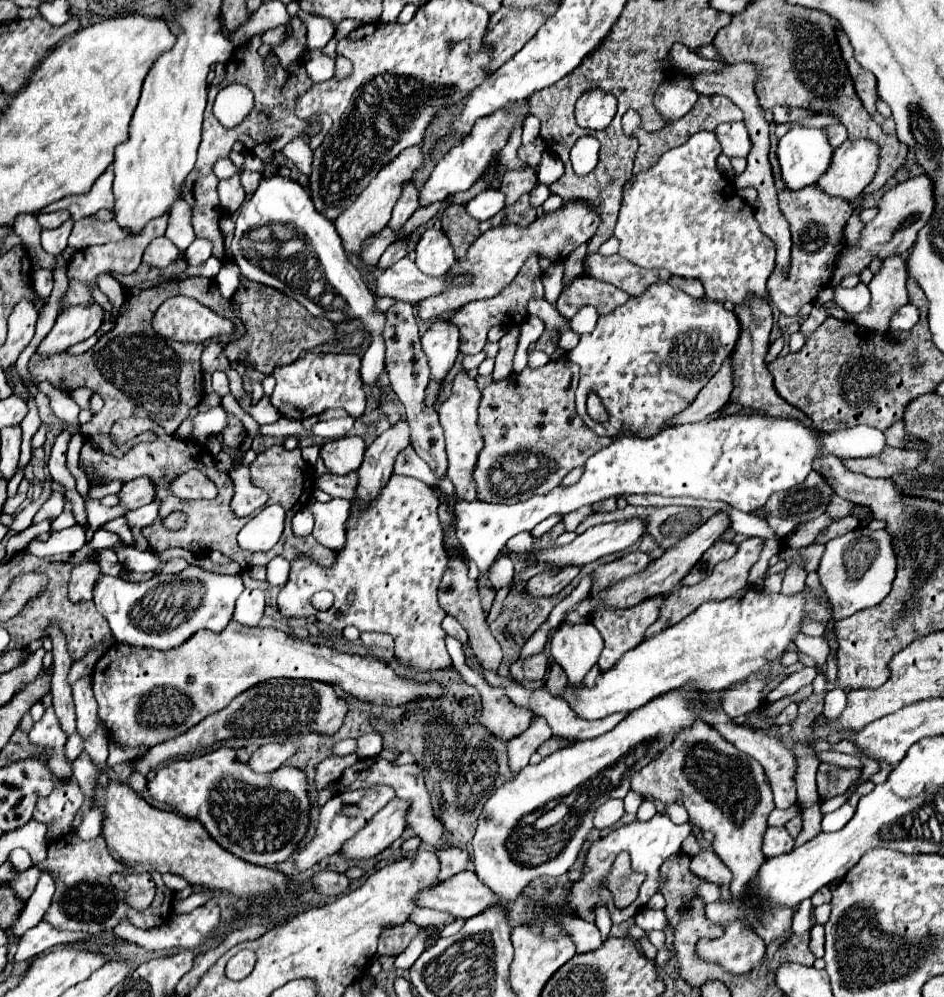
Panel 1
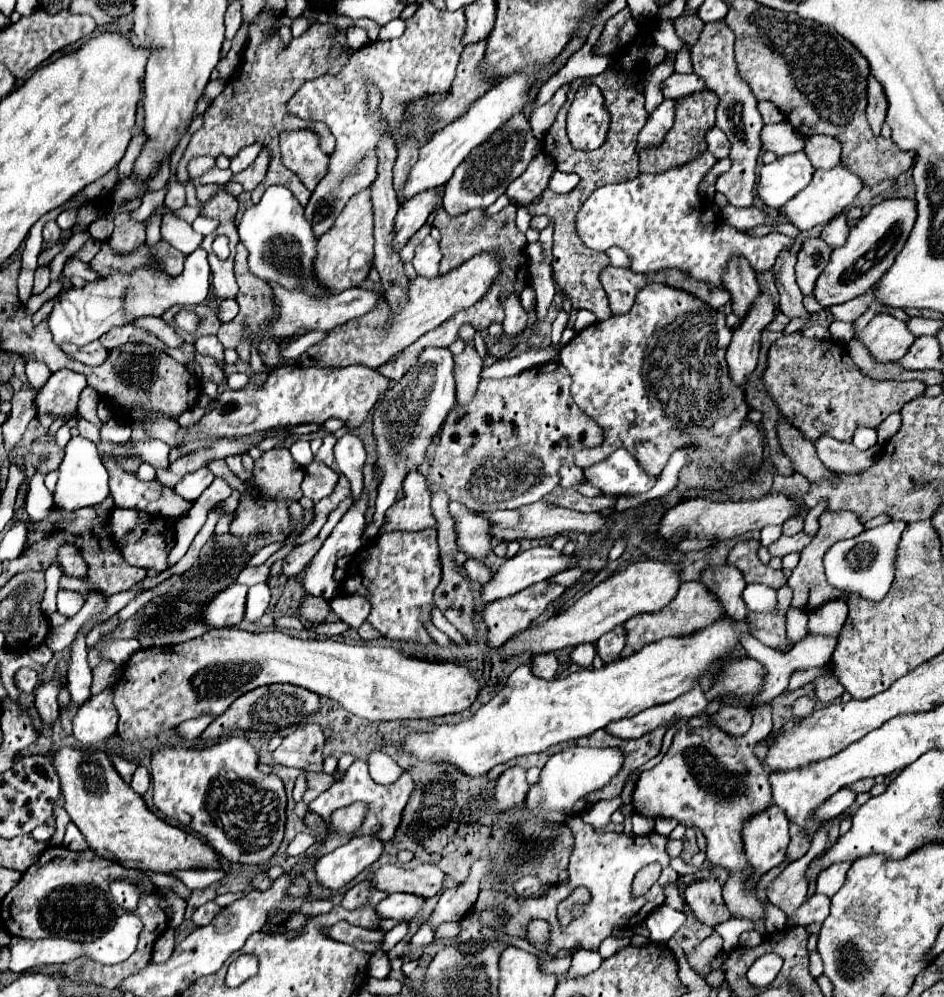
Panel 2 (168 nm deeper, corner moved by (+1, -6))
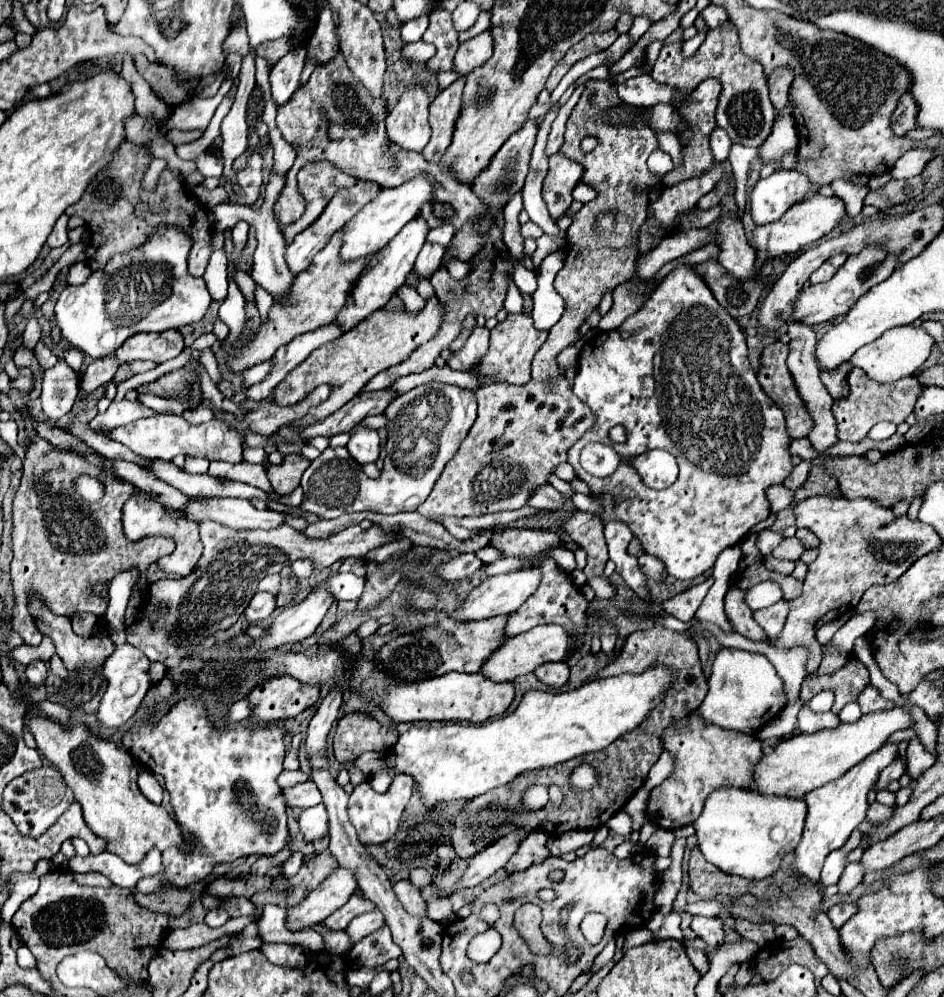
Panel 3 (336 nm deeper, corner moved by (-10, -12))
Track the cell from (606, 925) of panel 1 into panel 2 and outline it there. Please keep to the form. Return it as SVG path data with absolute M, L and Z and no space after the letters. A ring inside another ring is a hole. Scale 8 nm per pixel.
M580 949L572 955L572 965L568 967L568 971L564 975L558 975L556 981L562 981L562 979L574 979L578 975L588 975L592 971L596 971L602 963L602 957L596 953L596 951L586 951L586 949Z

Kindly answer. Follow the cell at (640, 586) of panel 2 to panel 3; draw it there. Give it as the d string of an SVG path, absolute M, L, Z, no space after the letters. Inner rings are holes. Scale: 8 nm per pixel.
M539 625L533 627L527 633L515 635L511 639L507 639L483 665L481 673L487 675L491 681L513 681L519 675L531 673L535 671L539 665L549 663L549 661L563 661L569 649L569 635L563 627L559 625Z

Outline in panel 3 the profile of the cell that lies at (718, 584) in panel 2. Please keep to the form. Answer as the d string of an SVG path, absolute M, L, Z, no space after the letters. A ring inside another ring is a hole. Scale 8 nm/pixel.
M733 585L729 587L729 591L725 595L725 613L727 613L727 617L733 623L737 633L741 633L743 637L753 639L753 641L767 641L763 629L753 619L751 607L745 603L743 589L733 587Z

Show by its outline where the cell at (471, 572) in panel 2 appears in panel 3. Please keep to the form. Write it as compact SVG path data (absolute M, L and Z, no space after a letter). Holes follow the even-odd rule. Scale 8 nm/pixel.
M463 553L459 557L453 557L451 561L443 563L437 573L447 581L463 581L473 577L481 569L481 561L475 557L475 553Z

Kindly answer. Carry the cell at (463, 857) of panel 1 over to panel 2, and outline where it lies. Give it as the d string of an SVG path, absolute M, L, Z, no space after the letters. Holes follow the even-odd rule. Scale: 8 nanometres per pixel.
M382 865L370 879L370 885L386 893L412 893L424 899L434 897L442 889L444 873L436 865L416 865L404 869L400 865Z

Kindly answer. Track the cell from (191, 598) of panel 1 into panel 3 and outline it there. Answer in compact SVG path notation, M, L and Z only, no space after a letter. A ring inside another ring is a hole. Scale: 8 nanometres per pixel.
M255 593L249 607L245 609L245 619L247 621L263 621L275 611L275 595L271 593Z

